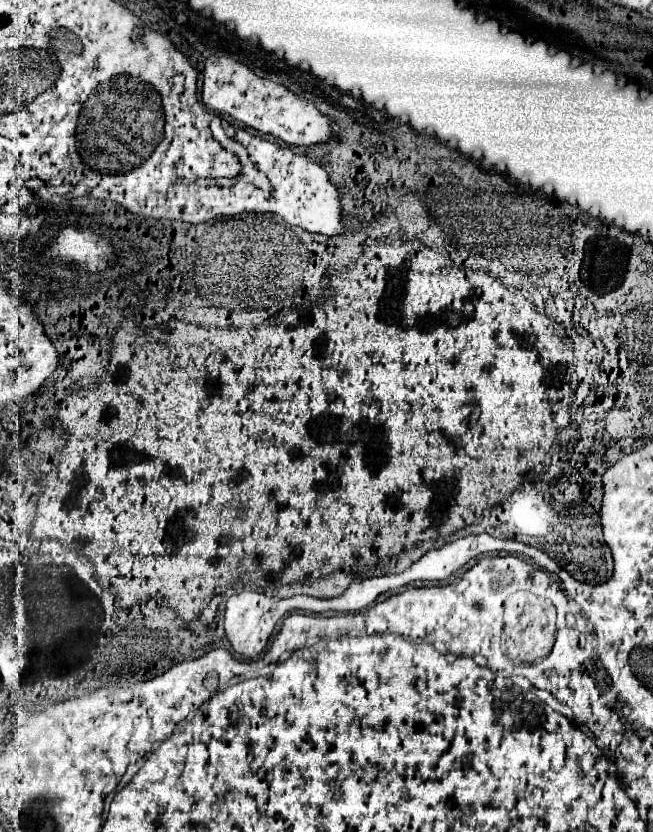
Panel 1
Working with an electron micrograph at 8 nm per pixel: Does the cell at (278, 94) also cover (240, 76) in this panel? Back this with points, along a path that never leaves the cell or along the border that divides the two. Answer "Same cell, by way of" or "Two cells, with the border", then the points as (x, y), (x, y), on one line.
Same cell, by way of (258, 85)

